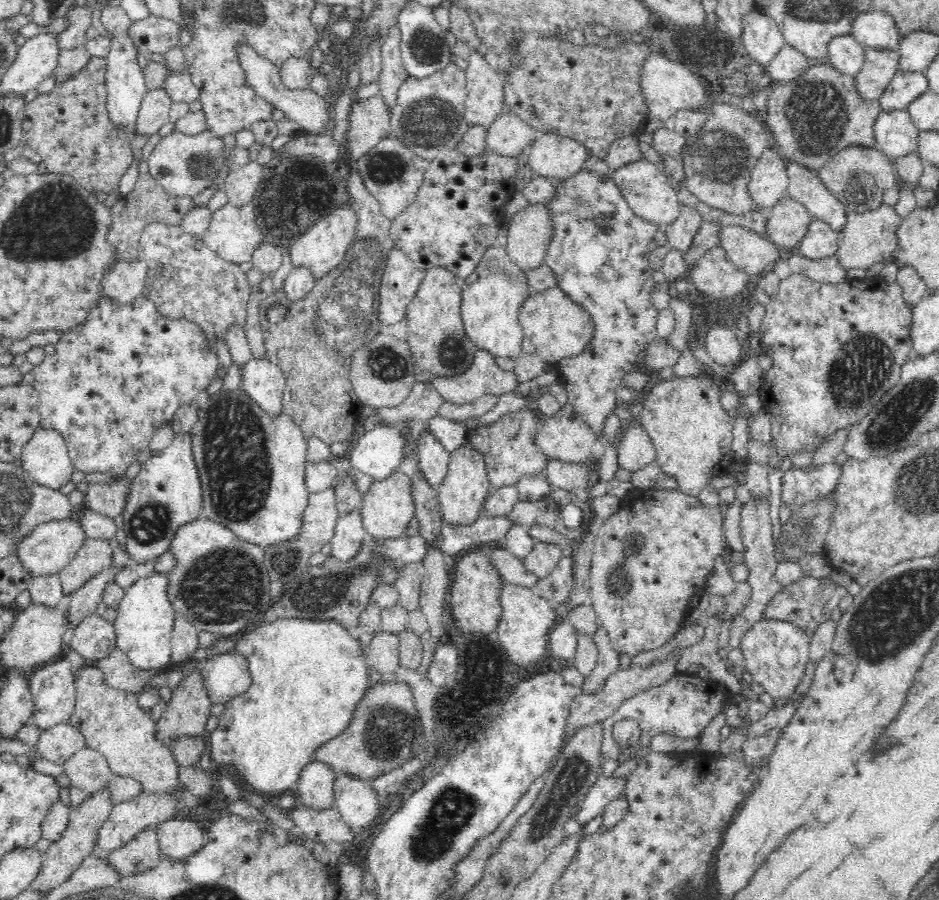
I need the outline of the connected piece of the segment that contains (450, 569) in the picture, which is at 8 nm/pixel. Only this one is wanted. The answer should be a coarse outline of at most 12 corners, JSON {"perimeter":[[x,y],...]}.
{"perimeter":[[480,515],[442,527],[434,542],[452,576],[456,555],[499,543],[512,526],[504,516]]}

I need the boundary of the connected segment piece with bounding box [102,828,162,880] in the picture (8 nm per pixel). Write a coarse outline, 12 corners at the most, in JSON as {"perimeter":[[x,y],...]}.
{"perimeter":[[139,832],[103,858],[124,880],[162,857],[157,833]]}

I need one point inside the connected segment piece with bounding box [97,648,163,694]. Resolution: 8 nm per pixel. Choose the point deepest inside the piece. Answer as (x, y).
(118, 671)

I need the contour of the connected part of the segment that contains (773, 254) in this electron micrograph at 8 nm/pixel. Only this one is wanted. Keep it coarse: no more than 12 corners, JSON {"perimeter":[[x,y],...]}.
{"perimeter":[[732,224],[718,246],[751,277],[773,270],[784,251]]}

